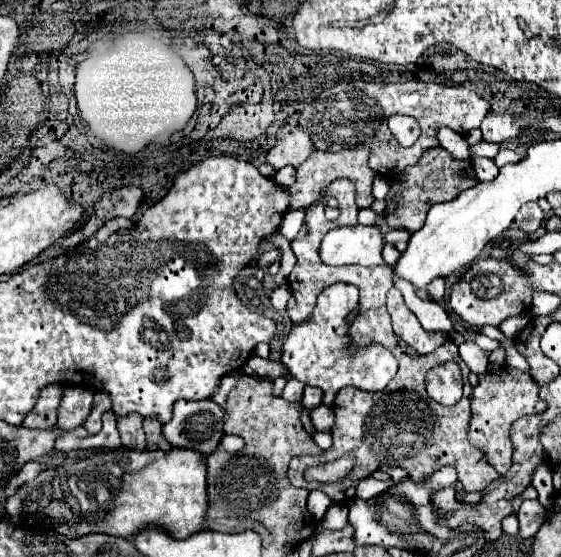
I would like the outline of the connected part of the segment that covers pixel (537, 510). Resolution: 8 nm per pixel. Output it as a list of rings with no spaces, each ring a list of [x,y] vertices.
[[[537,498],[525,500],[519,508],[519,534],[523,534],[523,538],[533,538],[541,528],[543,520],[545,520],[545,506]]]

